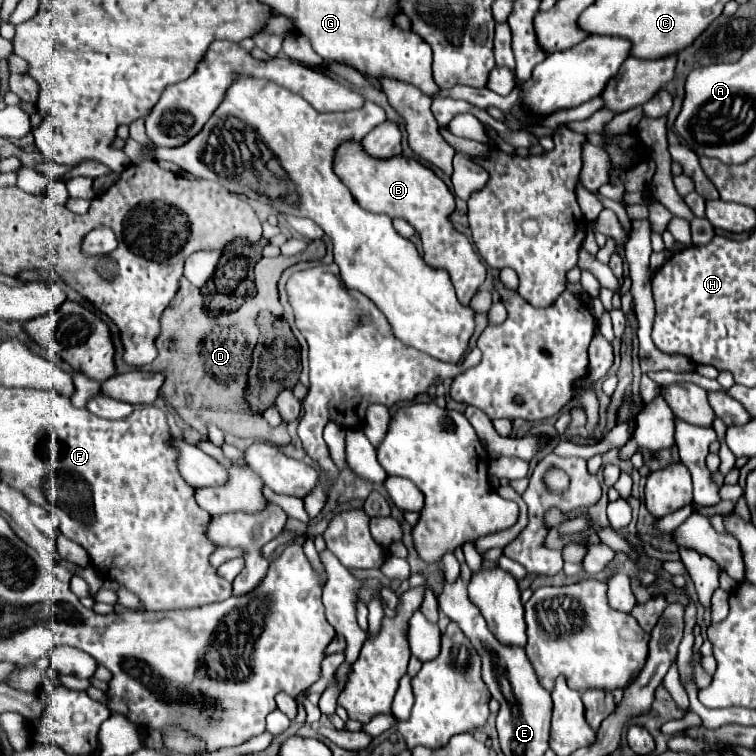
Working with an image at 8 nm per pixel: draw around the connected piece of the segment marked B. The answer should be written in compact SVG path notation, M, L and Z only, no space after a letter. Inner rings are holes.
M344 141L336 149L334 171L336 175L340 175L342 183L352 191L352 195L364 209L374 213L386 213L392 219L402 217L412 223L412 227L422 237L424 261L430 267L446 269L456 289L458 301L462 305L470 303L470 299L486 279L486 265L474 251L470 241L462 233L458 233L448 221L448 215L454 211L454 195L430 167L406 155L394 155L388 159L370 157L360 143Z

